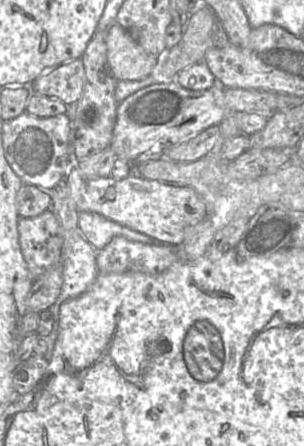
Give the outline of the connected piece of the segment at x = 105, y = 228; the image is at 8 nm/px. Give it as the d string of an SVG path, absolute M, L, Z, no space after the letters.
M80 212L78 226L86 240L98 251L103 249L116 236L123 236L129 240L142 243L154 243L151 237L114 222L96 212Z

